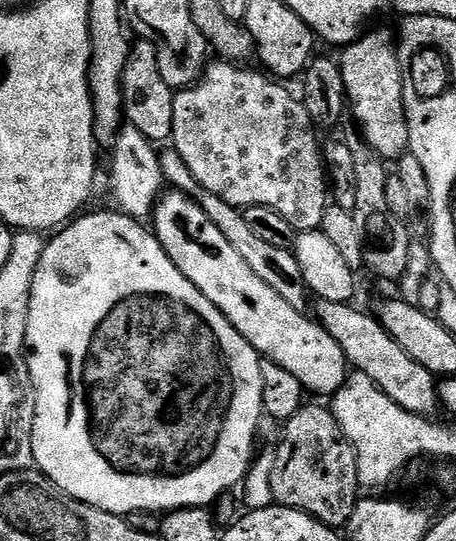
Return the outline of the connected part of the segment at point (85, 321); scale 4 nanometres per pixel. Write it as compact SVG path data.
M117 209L83 214L61 228L47 242L36 269L30 290L30 312L26 320L26 364L34 382L36 417L34 418L34 461L41 470L55 480L64 493L104 509L113 515L133 516L133 511L165 513L181 507L209 508L225 491L239 486L255 458L254 438L258 422L264 419L260 369L263 360L256 349L248 345L244 336L222 316L220 309L172 265L168 253L160 245L158 236L149 226Z

